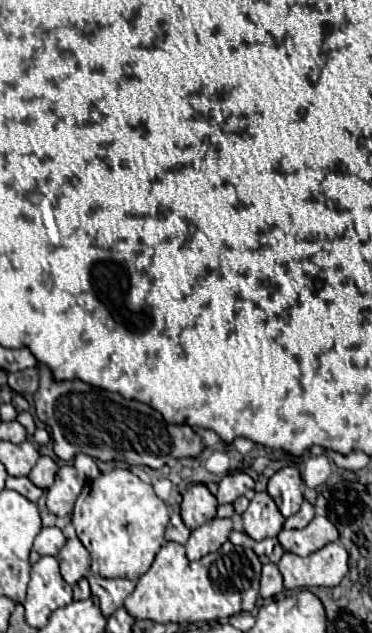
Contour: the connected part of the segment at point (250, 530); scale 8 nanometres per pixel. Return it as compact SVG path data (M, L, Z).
M258 492L242 514L243 531L254 540L278 536L282 524L284 524L284 516L280 514L278 506L274 504L268 492Z

